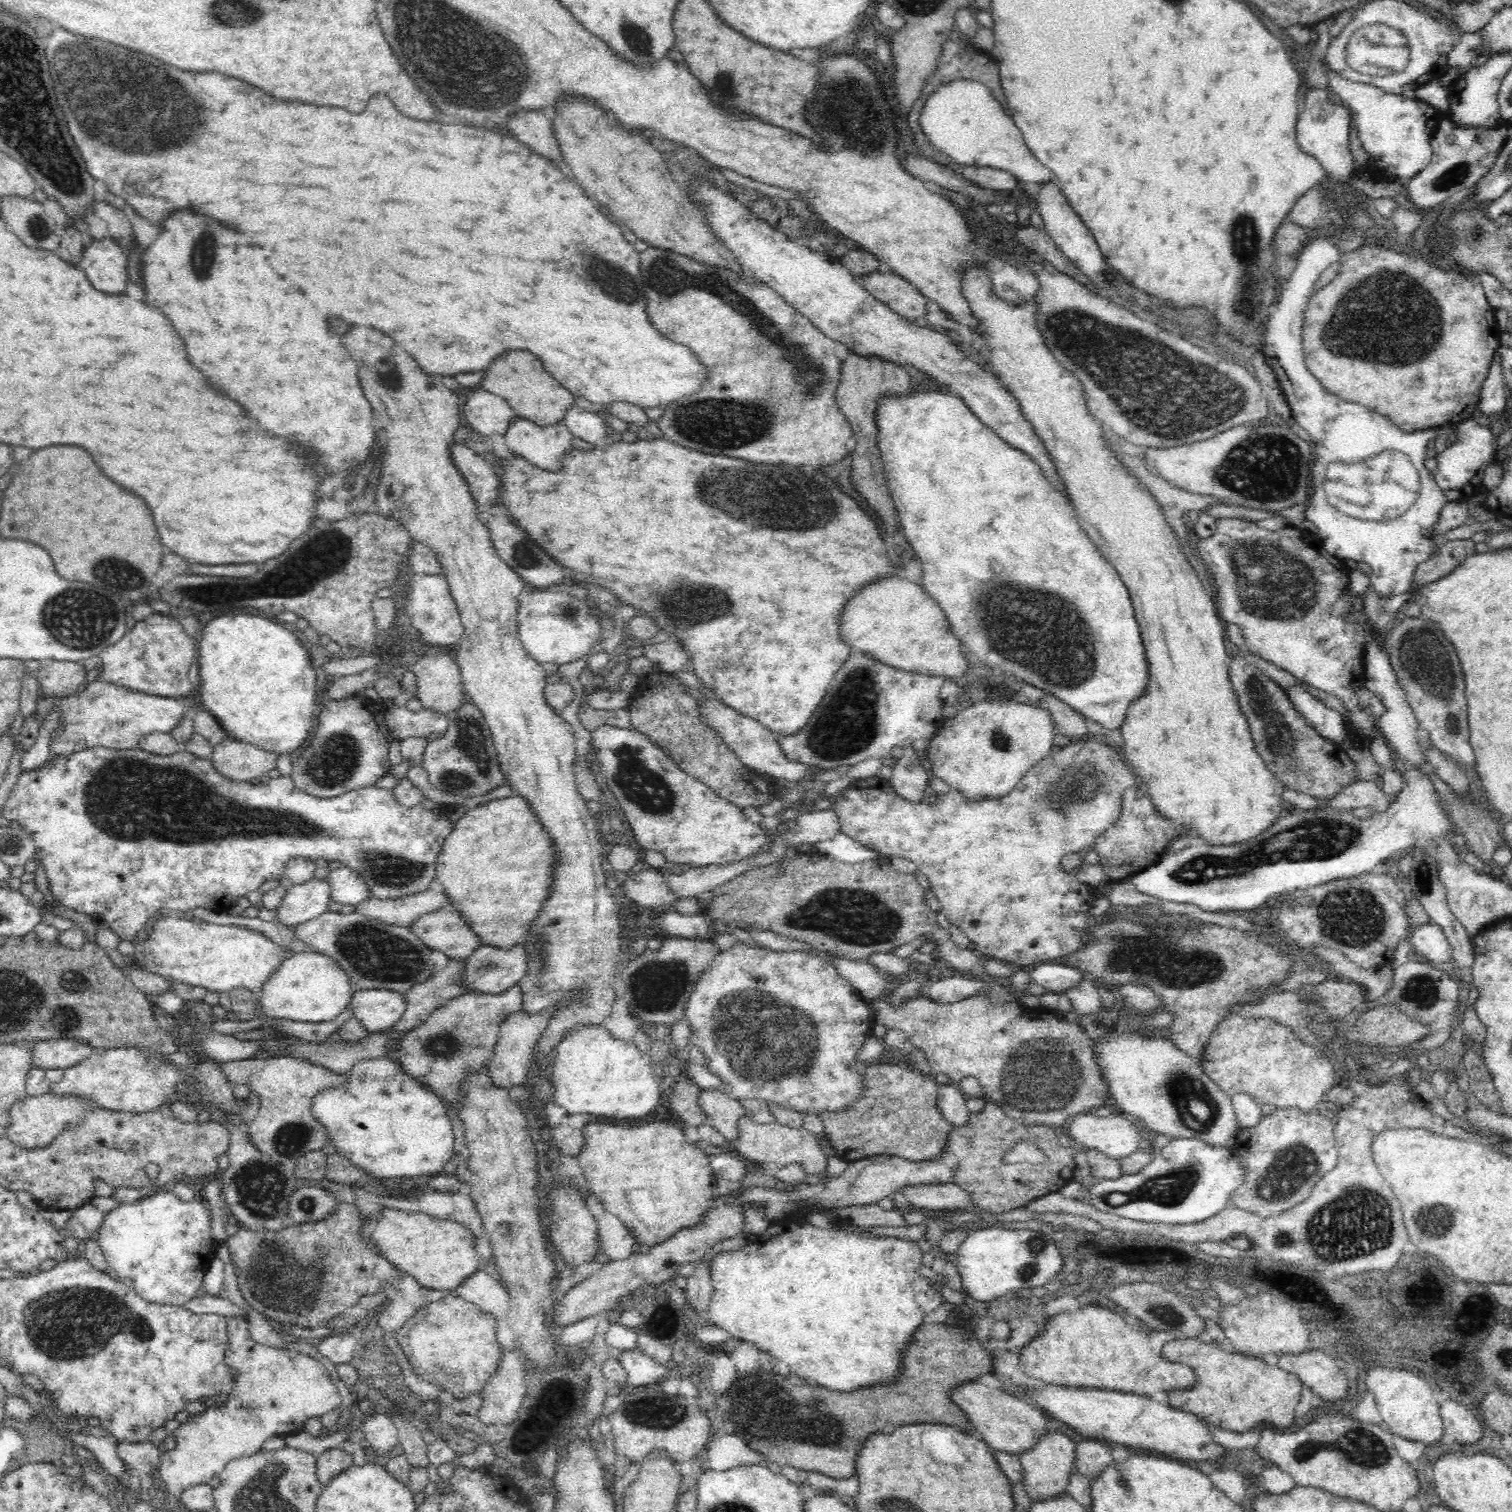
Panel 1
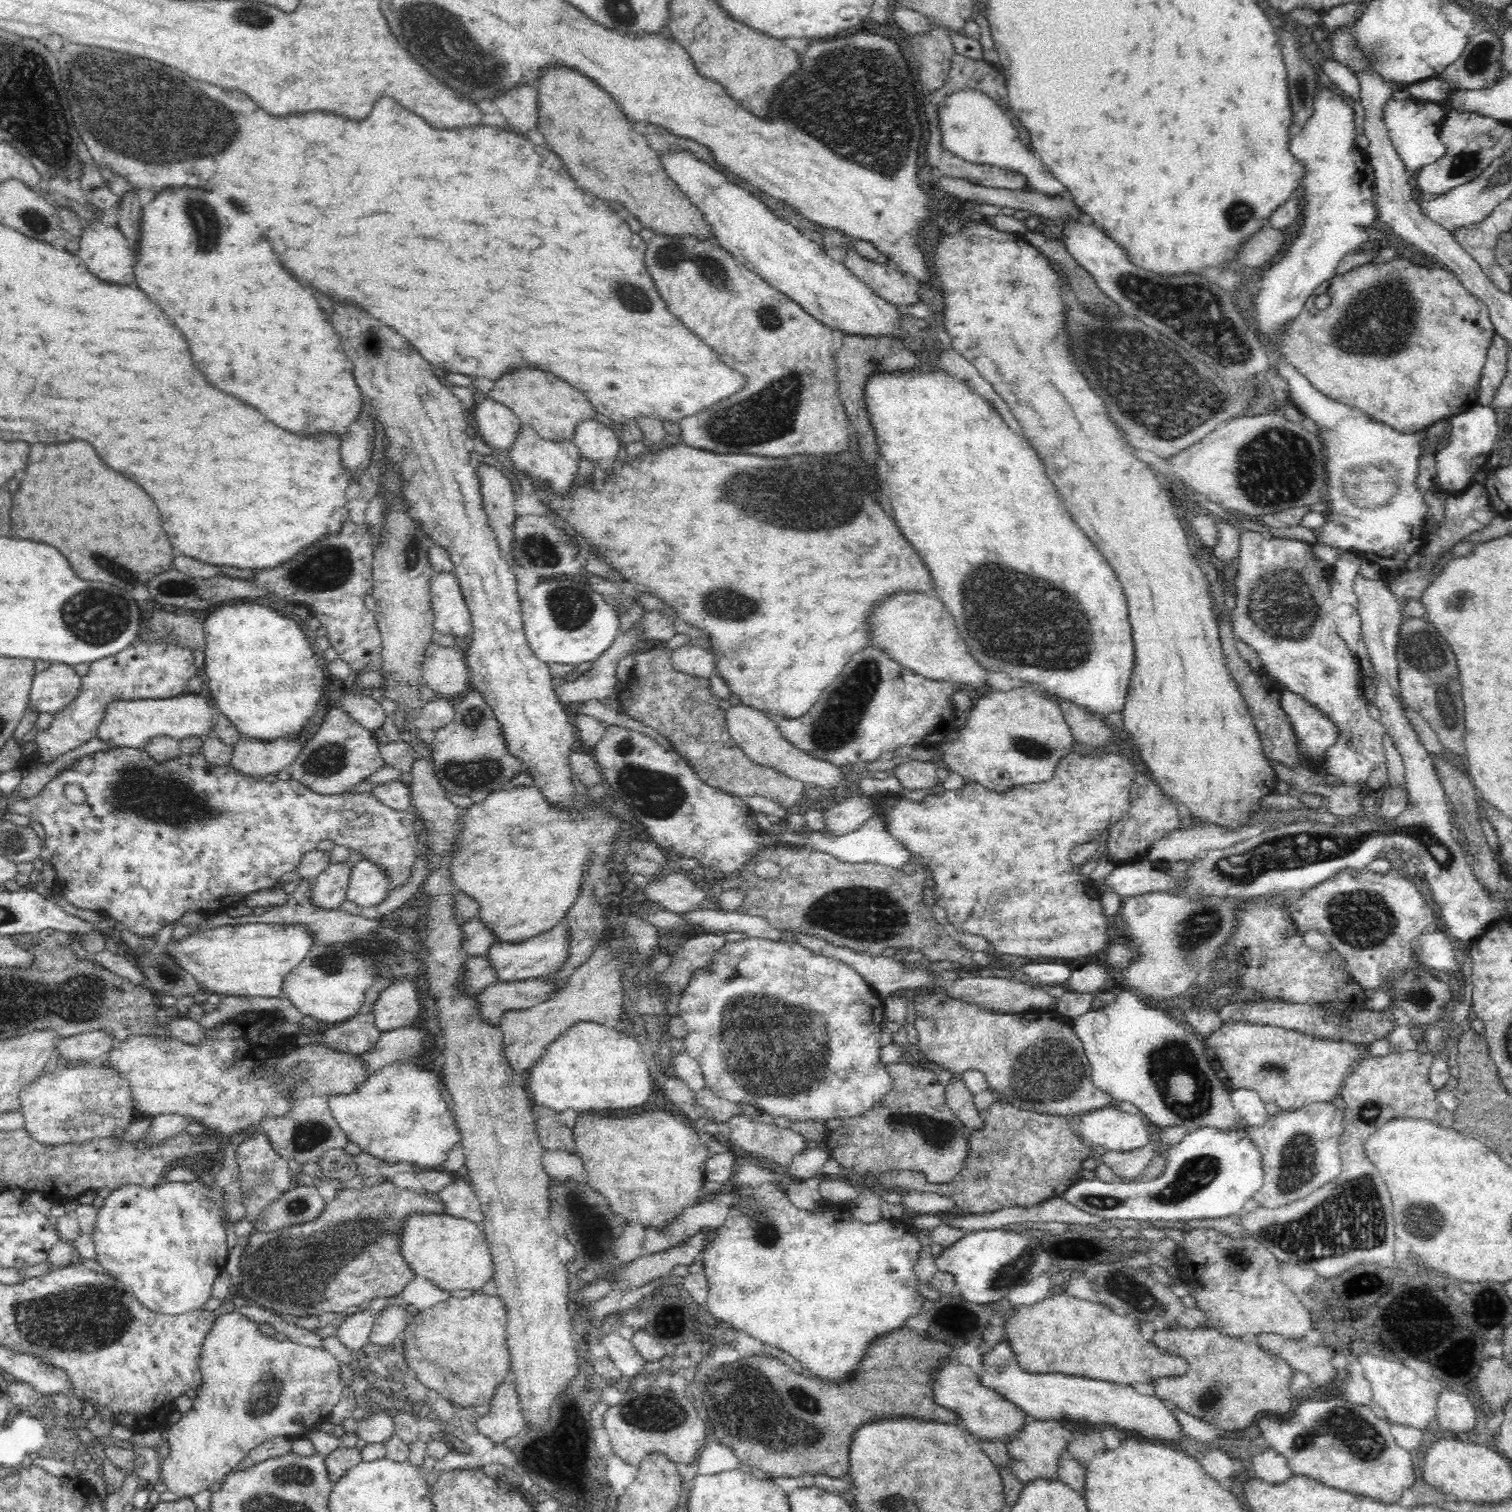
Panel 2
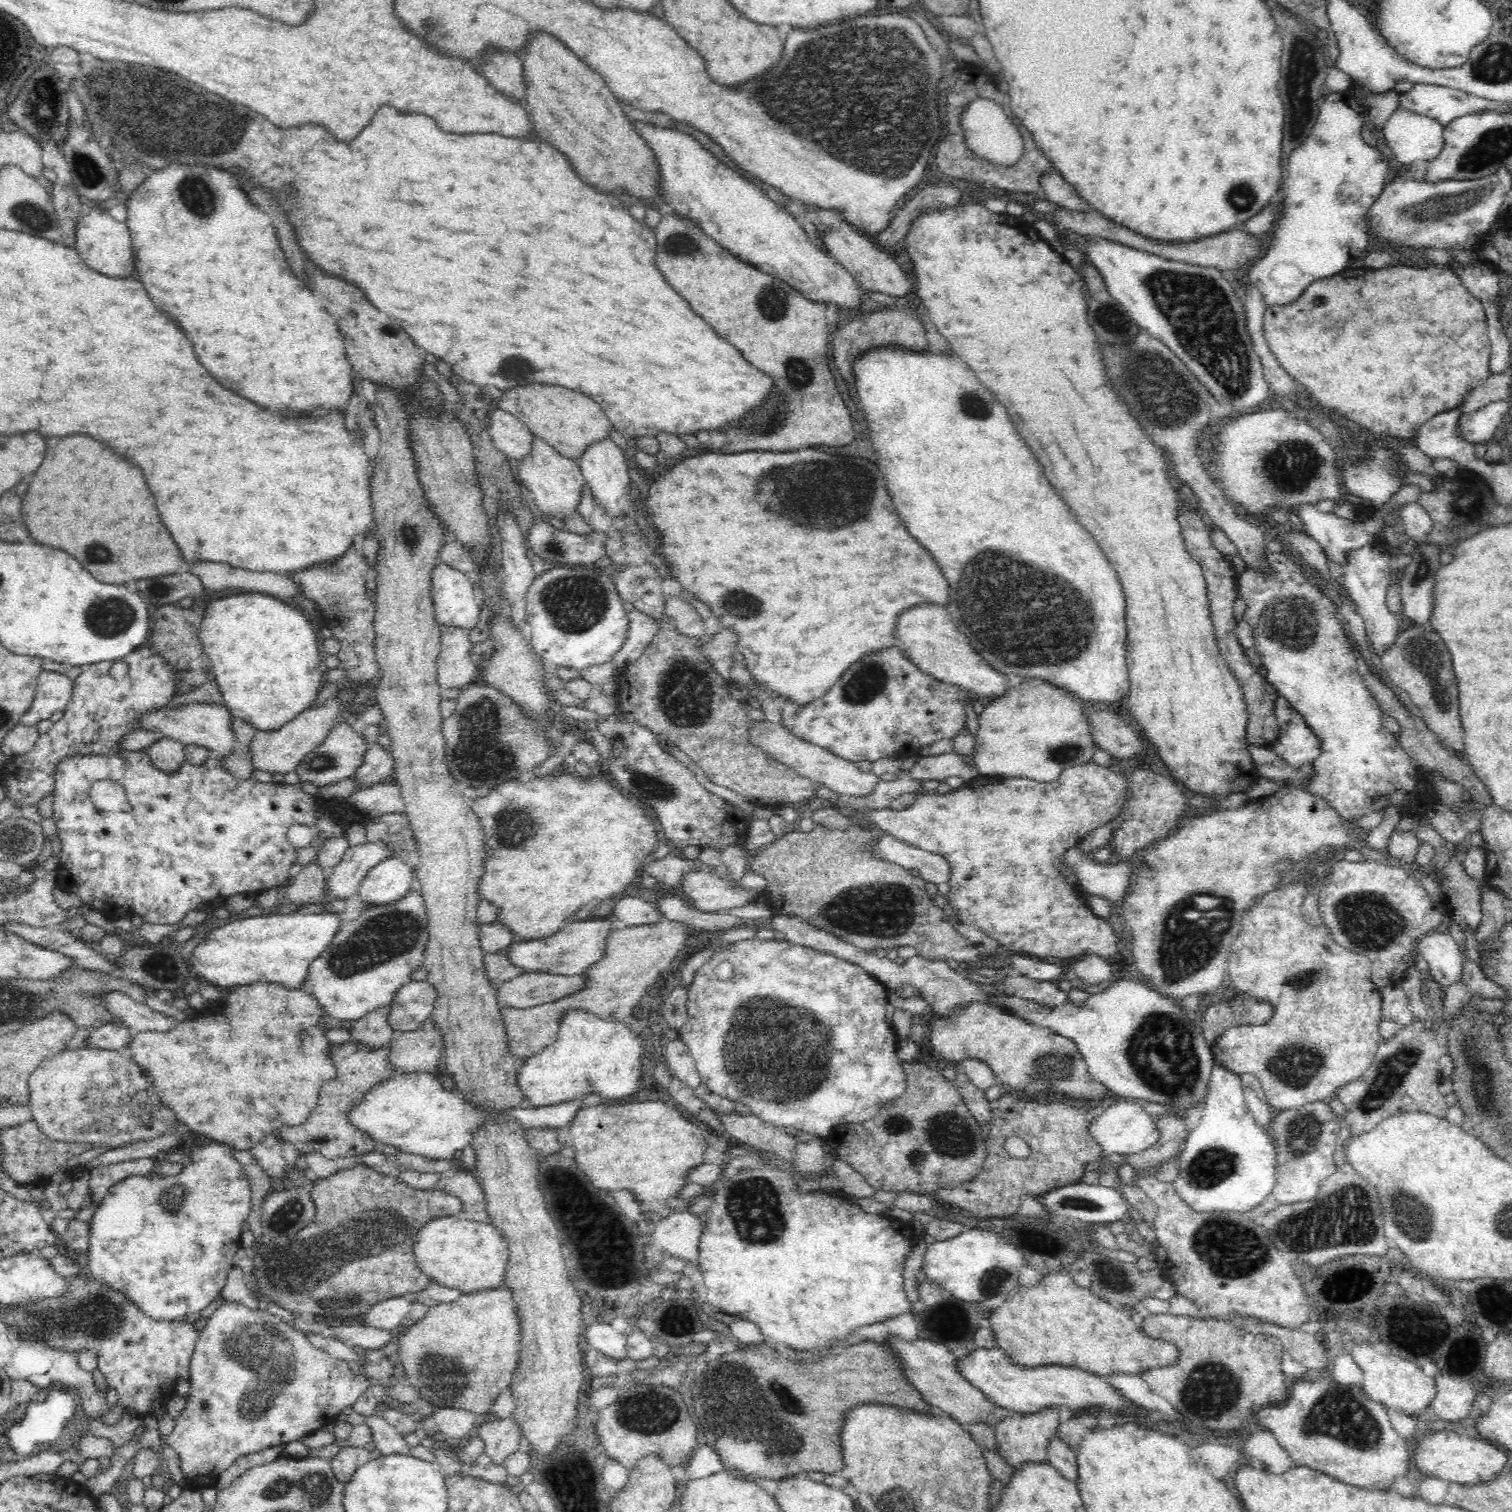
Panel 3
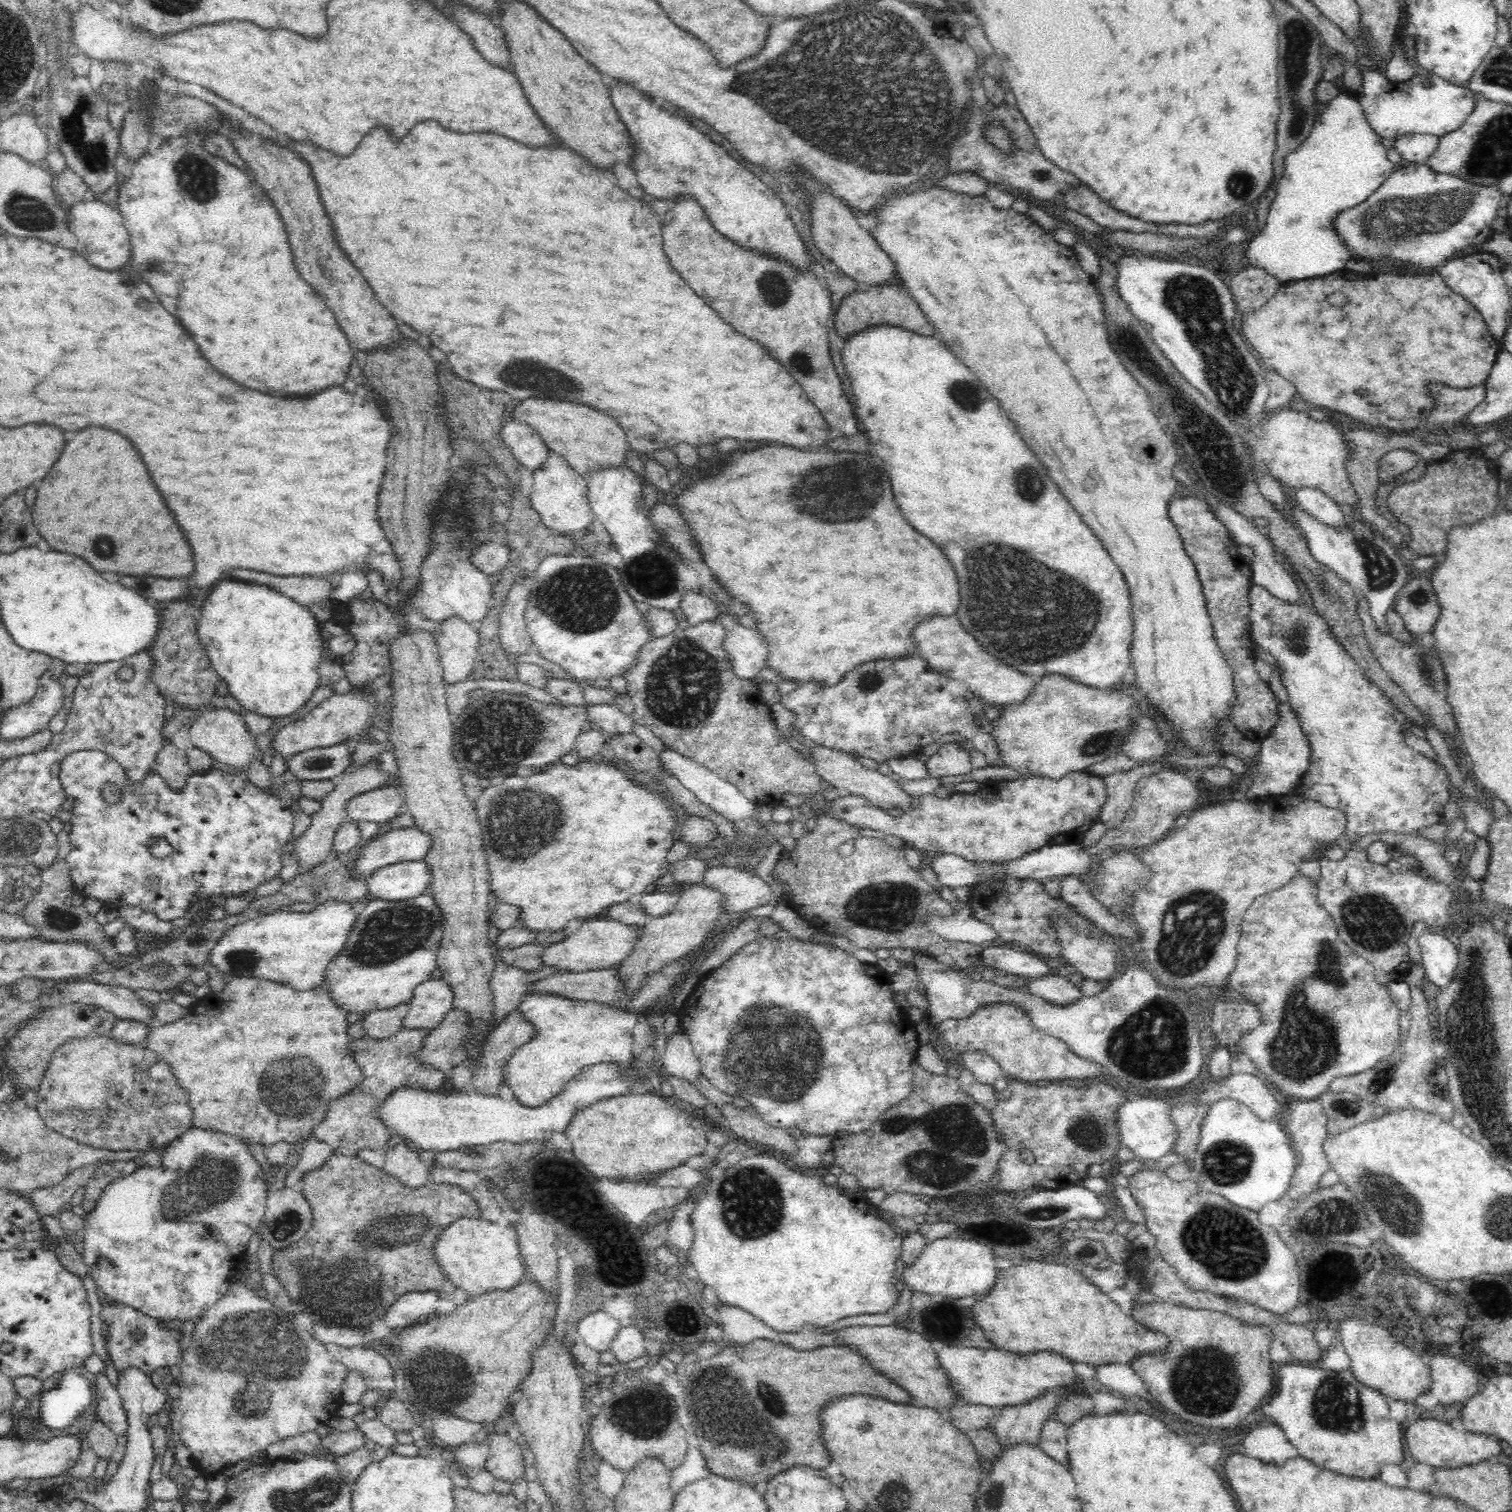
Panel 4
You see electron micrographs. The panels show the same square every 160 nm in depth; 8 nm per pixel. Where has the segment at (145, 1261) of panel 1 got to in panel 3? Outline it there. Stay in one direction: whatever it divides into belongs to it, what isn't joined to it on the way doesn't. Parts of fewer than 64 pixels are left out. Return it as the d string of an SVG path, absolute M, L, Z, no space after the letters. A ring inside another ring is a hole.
M212 1140L198 1145L192 1152L187 1153L190 1162L175 1176L164 1176L152 1174L151 1176L134 1175L118 1182L108 1189L108 1192L100 1200L91 1221L89 1247L87 1248L87 1267L90 1270L91 1279L99 1280L102 1284L125 1294L146 1316L156 1320L176 1320L182 1319L187 1314L200 1313L206 1306L210 1306L226 1284L228 1273L234 1265L234 1254L240 1247L240 1236L242 1236L242 1224L248 1220L250 1210L252 1210L252 1190L250 1181L240 1163L233 1155L230 1148L226 1148L224 1143Z

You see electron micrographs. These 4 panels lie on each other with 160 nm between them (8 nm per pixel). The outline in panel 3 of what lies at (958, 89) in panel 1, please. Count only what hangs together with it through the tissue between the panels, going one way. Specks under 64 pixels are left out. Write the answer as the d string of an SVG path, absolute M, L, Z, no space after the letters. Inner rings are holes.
M976 98L974 102L970 102L964 110L960 127L964 129L968 149L992 163L1009 167L1018 163L1025 154L1025 142L1022 141L1016 125L1004 114L1002 106L990 102L989 98ZM1056 170L1054 172L1046 172L1040 180L1041 189L1045 192L1046 200L1053 202L1058 207L1066 208L1067 210L1078 210L1082 212L1092 211L1082 195L1074 189L1074 185L1066 181L1064 177Z

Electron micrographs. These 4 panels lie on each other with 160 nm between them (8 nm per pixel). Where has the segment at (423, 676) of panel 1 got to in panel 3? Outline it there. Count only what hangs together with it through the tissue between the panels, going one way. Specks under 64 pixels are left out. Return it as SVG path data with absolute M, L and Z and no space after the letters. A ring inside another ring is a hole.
M448 626L441 633L441 652L436 674L441 688L451 689L472 684L476 664L470 659L472 643L468 629Z

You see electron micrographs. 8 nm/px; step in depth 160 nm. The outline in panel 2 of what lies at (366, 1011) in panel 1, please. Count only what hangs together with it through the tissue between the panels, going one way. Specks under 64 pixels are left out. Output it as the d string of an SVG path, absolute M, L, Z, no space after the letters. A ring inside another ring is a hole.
M398 980L380 992L373 1006L374 1022L380 1032L415 1025L423 1003L420 982Z

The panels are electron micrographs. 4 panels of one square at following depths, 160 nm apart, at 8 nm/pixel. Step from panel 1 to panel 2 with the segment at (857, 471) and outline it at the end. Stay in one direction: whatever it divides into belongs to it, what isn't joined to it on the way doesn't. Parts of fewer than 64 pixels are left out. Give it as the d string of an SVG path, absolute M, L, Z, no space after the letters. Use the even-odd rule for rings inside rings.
M844 335L842 347L834 354L833 368L837 376L839 387L839 398L846 410L850 421L850 427L858 434L862 458L872 466L872 474L876 472L876 456L878 456L878 446L876 446L876 436L874 427L868 414L868 408L864 398L864 386L868 382L870 375L888 374L888 372L906 372L906 370L916 370L916 353L910 350L907 341L902 341L898 337L888 337L888 335L864 336L864 335Z

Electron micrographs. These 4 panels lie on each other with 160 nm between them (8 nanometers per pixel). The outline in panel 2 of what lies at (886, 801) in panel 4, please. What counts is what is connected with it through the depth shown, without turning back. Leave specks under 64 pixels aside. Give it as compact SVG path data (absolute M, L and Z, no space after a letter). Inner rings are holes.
M742 704L734 705L725 712L730 736L738 743L746 756L756 764L772 767L774 770L805 784L836 788L837 791L849 786L846 783L849 781L844 780L844 777L846 775L848 777L848 773L850 773L847 769L836 766L832 762L814 758L814 755L810 755L792 745L782 735L782 731L780 731L775 719L768 717L764 711Z

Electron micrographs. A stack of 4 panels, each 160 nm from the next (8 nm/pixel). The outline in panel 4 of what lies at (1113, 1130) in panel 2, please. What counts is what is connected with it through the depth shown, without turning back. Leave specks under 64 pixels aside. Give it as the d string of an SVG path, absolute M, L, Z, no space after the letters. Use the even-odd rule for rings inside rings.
M1136 1096L1130 1098L1118 1110L1118 1129L1120 1129L1122 1146L1135 1154L1136 1160L1154 1161L1174 1150L1178 1132L1172 1121L1173 1107L1162 1099L1153 1096Z

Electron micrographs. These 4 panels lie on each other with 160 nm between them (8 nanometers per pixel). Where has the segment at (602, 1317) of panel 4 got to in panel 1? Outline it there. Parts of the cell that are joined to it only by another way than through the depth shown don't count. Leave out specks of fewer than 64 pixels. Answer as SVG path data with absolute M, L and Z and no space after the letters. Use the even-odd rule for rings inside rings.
M638 1348L628 1350L628 1352L620 1352L617 1360L628 1374L626 1388L629 1390L642 1388L645 1385L660 1385L668 1374L665 1364L657 1364Z

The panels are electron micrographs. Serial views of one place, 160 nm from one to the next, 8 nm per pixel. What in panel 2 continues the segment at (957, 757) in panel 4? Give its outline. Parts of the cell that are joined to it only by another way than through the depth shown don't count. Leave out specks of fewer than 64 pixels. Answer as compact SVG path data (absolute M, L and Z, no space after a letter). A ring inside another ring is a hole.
M938 758L930 761L912 759L902 763L891 772L896 776L904 789L927 789L940 783L936 770L941 767Z

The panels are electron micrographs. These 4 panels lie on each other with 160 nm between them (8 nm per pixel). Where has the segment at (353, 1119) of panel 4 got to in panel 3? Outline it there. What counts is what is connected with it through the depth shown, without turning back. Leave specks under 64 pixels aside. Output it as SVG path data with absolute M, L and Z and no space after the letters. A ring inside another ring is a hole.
M354 1040L341 1045L331 1044L328 1055L336 1066L336 1078L322 1084L316 1108L310 1112L306 1122L298 1126L282 1126L276 1131L278 1138L284 1143L294 1144L301 1156L305 1156L307 1152L320 1151L322 1156L330 1160L374 1151L376 1142L366 1132L354 1126L348 1119L348 1110L356 1108L366 1096L366 1092L370 1092L374 1086L394 1076L396 1072L394 1066L390 1065L388 1052L390 1052L388 1045L374 1049Z

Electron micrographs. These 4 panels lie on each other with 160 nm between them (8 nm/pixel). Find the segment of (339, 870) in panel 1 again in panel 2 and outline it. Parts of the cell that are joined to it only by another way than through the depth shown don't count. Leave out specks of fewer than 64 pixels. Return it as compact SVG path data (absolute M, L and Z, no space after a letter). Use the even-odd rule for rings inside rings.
M368 860L354 861L347 900L360 908L377 906L388 898L394 888L387 873L378 864Z

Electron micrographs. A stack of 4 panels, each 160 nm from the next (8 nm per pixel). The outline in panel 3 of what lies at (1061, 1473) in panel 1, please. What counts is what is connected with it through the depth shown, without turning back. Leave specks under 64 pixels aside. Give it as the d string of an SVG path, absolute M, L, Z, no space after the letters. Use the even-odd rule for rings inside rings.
M1048 1406L1035 1413L1008 1413L995 1424L996 1448L1014 1469L1028 1461L1048 1463L1047 1446L1051 1436L1058 1434L1059 1430L1058 1409L1056 1406Z

